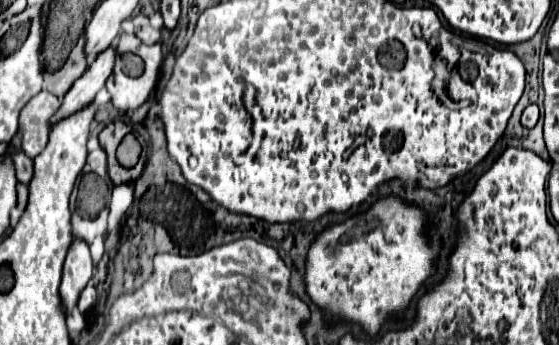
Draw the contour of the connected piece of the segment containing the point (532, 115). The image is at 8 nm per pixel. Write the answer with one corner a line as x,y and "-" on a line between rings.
530,104
524,114
522,114
522,126
526,128
534,128
538,122
538,106
536,104

